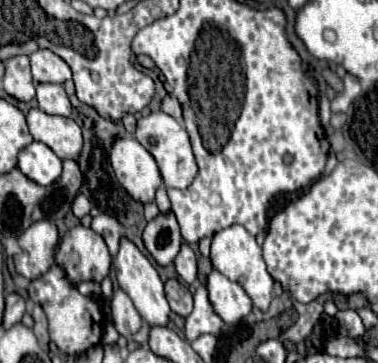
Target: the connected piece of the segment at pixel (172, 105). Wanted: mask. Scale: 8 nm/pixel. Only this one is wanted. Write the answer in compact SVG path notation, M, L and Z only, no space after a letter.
M167 95L167 97L163 99L161 109L163 109L165 113L169 113L171 117L175 117L177 121L181 121L181 119L183 119L183 117L181 117L181 105L179 105L179 101L177 101L173 95Z

